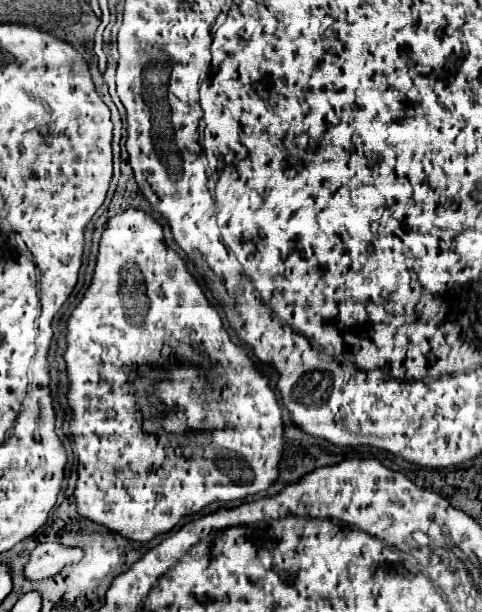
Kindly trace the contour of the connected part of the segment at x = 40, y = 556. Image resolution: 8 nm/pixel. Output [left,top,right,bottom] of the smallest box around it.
[25,542,83,580]

